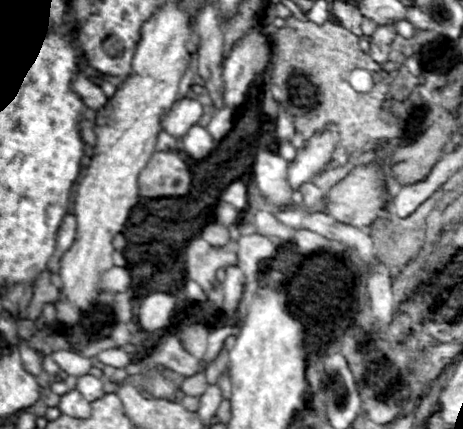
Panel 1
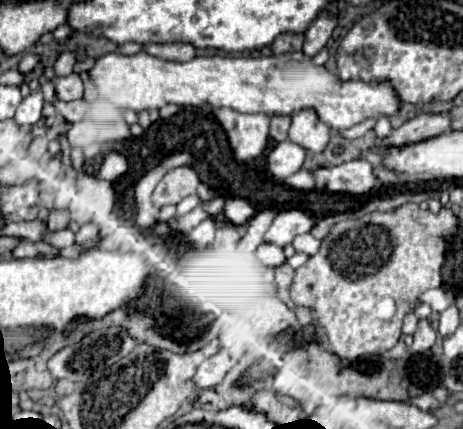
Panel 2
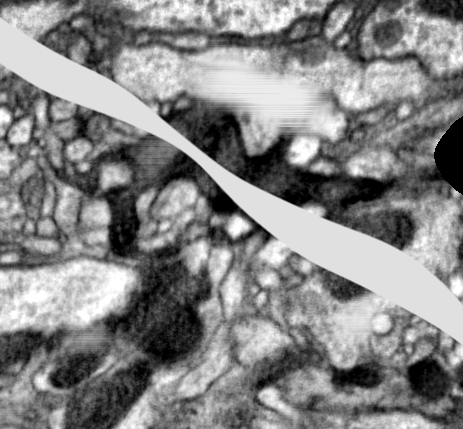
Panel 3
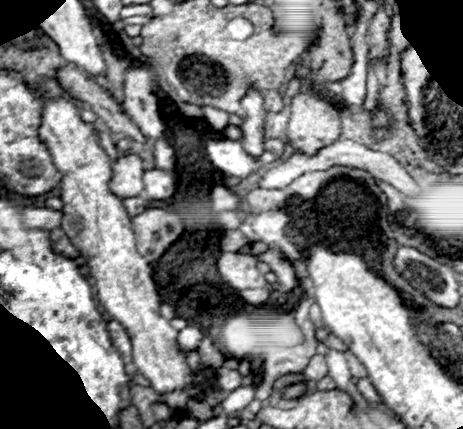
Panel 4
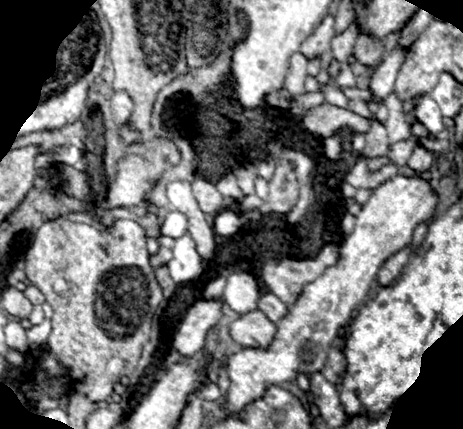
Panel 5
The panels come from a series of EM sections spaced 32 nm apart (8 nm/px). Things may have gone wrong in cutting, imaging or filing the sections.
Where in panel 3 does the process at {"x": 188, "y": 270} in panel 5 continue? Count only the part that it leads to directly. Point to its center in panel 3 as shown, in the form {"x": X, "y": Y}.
{"x": 278, "y": 249}

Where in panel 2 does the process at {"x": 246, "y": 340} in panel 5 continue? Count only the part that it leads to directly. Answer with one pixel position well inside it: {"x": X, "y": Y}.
{"x": 306, "y": 131}

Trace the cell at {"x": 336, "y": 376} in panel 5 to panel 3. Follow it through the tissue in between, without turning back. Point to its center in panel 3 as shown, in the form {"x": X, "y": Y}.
{"x": 301, "y": 31}

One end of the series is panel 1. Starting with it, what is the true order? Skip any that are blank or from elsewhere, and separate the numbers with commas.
1, 4, 3, 2, 5

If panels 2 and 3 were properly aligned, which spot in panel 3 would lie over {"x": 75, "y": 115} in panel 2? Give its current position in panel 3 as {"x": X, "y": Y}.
{"x": 69, "y": 134}

